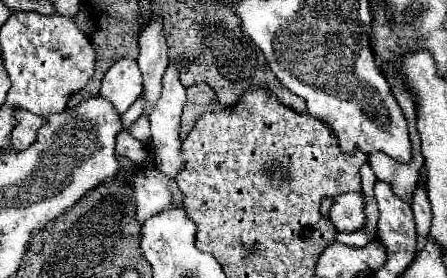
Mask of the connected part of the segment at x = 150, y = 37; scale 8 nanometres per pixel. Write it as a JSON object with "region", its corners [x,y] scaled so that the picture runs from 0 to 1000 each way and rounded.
{"region":[[[340,61],[309,133],[309,169],[313,169],[309,241],[322,277],[322,342],[327,342],[322,414],[340,399],[345,363],[358,349],[358,313],[362,313],[358,284],[376,234],[376,162],[362,104],[367,104],[362,61]]]}

